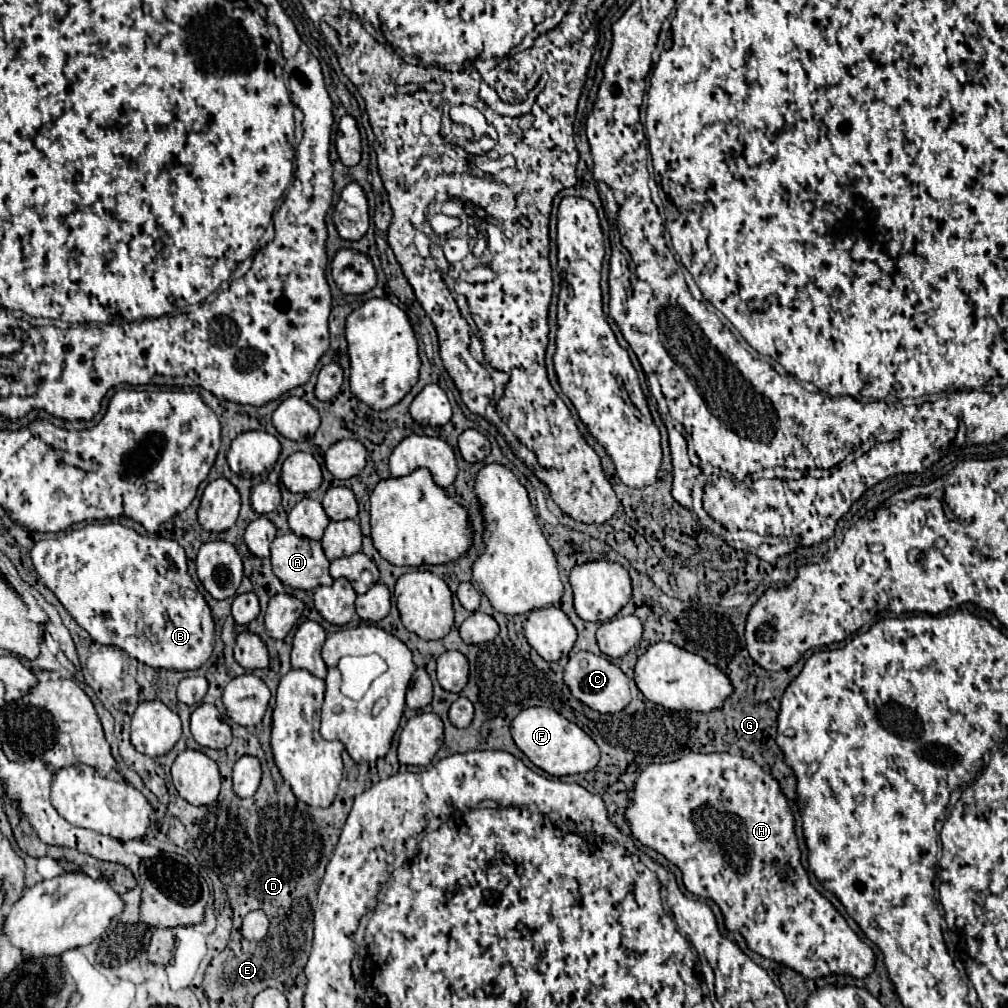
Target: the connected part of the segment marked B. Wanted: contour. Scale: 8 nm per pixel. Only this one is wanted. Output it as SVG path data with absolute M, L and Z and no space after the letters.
M118 522L86 524L66 536L36 542L30 556L42 582L96 642L114 644L152 668L194 670L208 662L214 650L216 624L210 606L188 574L186 552L176 540L142 536Z

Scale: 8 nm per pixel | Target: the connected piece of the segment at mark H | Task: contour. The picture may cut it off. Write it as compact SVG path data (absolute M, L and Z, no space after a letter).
M686 752L686 756L668 764L648 764L628 792L628 800L630 806L624 816L632 834L680 868L688 892L714 900L724 914L726 928L740 932L750 950L810 980L832 974L862 980L874 972L874 950L862 942L832 902L810 884L808 872L800 862L796 824L786 794L778 780L756 760L728 752Z

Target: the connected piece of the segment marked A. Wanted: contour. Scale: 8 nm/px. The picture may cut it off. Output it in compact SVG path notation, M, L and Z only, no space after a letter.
M294 532L276 536L274 542L270 544L272 552L272 568L274 574L288 586L300 588L300 590L312 590L316 586L330 586L334 580L328 574L328 558L322 550L322 544L318 540L310 540L304 536L296 536Z

